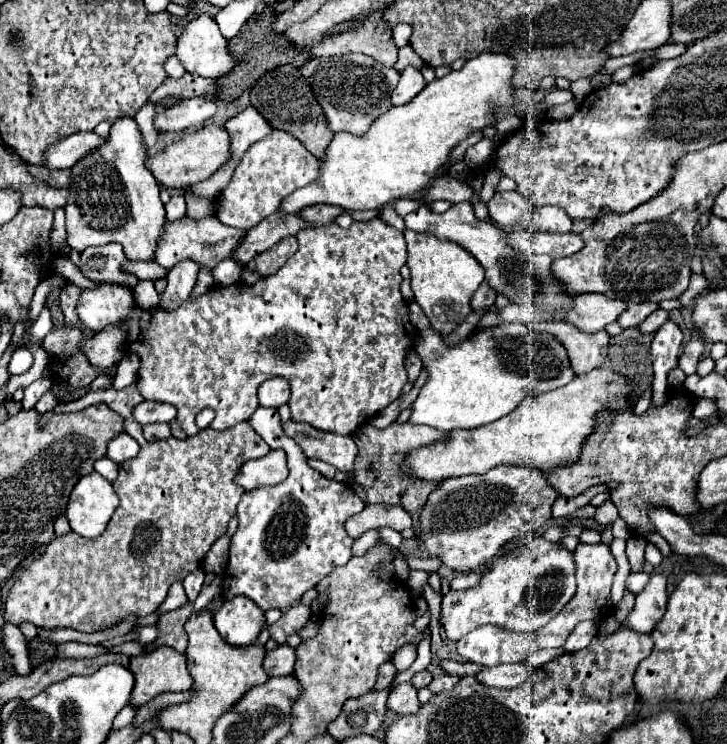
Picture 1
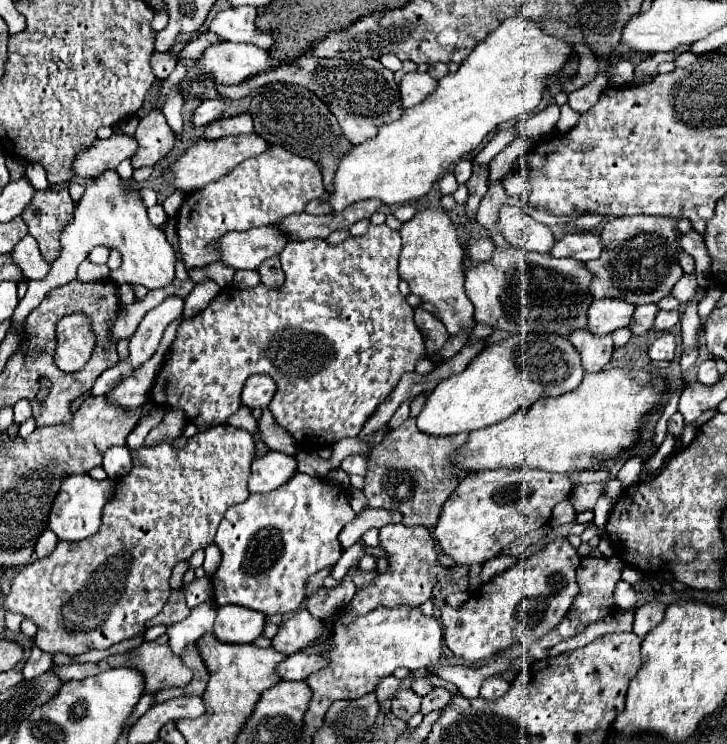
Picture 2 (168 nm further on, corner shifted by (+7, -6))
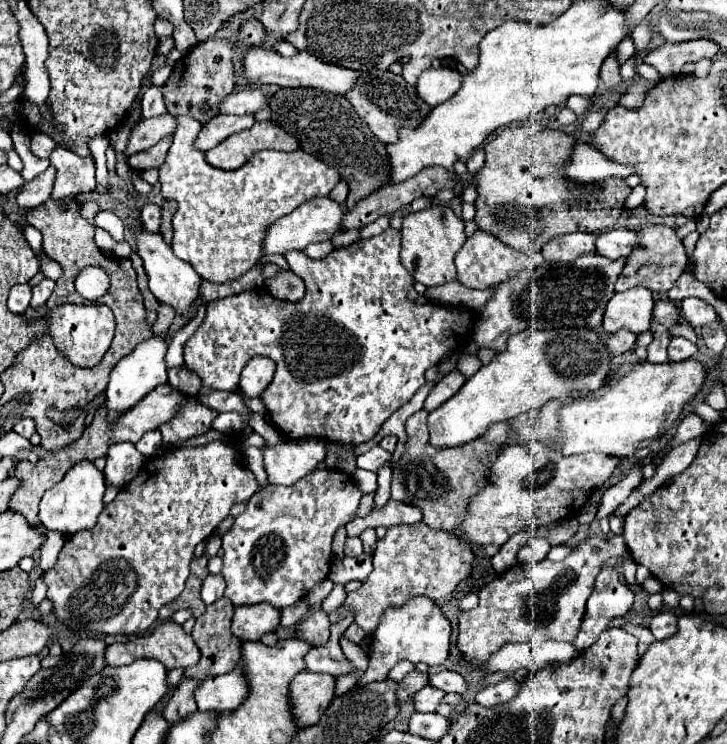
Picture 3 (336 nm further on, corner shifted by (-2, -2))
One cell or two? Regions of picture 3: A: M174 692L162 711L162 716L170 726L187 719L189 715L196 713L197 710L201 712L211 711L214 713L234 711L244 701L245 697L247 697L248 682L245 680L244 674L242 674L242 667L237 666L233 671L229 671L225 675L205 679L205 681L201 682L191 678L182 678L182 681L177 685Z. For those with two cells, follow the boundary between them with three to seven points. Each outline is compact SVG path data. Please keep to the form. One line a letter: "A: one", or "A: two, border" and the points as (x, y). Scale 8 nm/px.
A: two, border (200, 682), (192, 694), (198, 709)

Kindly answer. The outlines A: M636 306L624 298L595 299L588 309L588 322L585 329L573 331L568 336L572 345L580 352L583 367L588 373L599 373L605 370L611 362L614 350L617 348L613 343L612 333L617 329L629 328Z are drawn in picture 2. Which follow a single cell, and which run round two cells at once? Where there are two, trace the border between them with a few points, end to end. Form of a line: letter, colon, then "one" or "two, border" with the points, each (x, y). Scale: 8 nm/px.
A: two, border (585, 328), (598, 335), (610, 334)

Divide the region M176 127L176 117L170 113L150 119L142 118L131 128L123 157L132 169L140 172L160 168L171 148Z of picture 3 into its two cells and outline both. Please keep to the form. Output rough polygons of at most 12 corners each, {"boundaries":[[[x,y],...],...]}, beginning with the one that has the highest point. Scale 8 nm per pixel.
{"boundaries":[[[170,113],[142,120],[131,128],[123,157],[145,151],[174,135]],[[173,136],[131,155],[128,164],[140,170],[160,168]]]}

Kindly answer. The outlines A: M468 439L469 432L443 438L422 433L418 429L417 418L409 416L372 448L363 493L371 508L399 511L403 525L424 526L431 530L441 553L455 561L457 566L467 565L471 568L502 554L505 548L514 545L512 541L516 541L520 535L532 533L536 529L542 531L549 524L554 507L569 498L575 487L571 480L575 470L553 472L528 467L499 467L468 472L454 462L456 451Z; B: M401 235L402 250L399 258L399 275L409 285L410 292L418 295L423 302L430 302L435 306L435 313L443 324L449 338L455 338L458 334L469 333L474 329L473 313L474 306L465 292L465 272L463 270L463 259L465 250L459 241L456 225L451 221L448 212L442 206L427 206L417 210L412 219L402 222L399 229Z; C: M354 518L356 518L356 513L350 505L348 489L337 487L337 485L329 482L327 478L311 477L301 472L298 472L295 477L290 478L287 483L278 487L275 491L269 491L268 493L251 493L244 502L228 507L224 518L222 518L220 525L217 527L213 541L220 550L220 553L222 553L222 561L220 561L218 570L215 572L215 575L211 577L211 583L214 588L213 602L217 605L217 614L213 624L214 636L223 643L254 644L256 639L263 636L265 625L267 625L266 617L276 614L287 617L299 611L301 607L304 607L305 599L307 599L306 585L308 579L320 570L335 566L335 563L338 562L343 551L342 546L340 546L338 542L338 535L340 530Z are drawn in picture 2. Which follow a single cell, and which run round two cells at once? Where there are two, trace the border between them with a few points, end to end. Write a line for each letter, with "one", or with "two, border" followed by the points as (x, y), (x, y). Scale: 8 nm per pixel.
A: two, border (469, 472), (457, 484), (441, 506), (439, 517), (432, 530)
B: one
C: two, border (217, 607), (228, 603), (236, 604), (258, 610), (266, 616)

